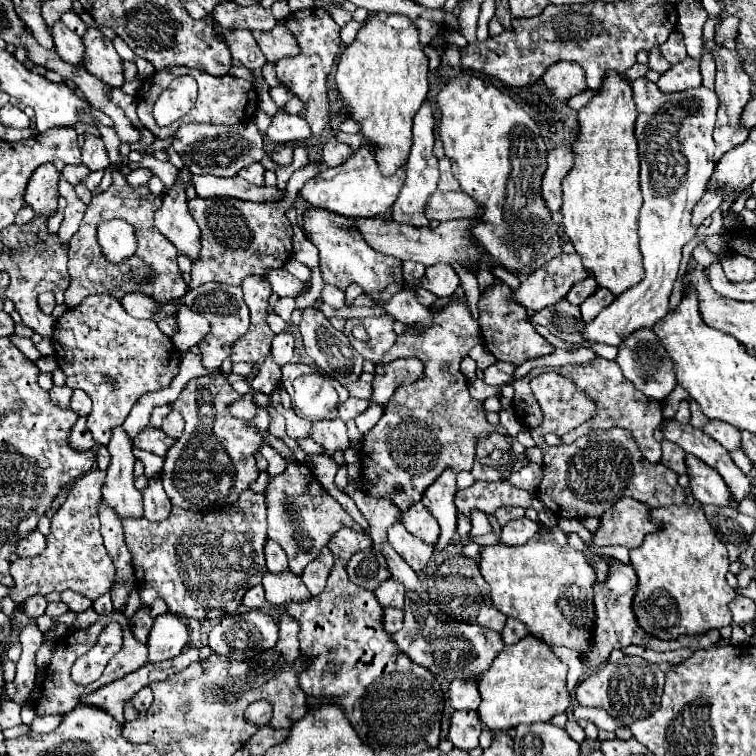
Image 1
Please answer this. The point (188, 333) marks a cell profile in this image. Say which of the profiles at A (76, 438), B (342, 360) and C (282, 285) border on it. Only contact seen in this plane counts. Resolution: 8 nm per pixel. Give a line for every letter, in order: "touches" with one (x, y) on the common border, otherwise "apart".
A: apart
B: apart
C: apart

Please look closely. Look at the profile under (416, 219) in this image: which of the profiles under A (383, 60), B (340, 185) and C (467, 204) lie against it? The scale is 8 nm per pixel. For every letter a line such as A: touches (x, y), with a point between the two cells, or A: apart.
A: touches (411, 132)
B: touches (399, 191)
C: touches (425, 205)

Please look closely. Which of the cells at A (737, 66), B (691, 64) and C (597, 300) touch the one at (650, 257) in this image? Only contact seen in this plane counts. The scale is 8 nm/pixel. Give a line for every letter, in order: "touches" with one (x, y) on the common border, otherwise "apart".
A: touches (714, 126)
B: touches (674, 92)
C: touches (601, 310)

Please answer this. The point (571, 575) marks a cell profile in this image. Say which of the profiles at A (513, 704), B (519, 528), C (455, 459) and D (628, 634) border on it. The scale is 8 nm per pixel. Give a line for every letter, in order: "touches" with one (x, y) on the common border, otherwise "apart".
A: touches (539, 638)
B: touches (520, 544)
C: apart
D: touches (593, 619)

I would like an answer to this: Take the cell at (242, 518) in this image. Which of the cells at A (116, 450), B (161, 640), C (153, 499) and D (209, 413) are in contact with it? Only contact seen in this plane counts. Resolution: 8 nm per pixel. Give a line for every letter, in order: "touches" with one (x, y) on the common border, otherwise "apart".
A: touches (131, 517)
B: touches (176, 615)
C: touches (158, 522)
D: touches (212, 510)

